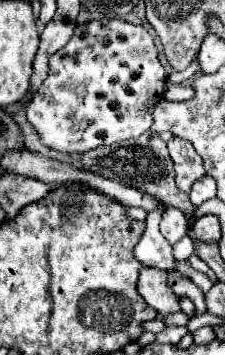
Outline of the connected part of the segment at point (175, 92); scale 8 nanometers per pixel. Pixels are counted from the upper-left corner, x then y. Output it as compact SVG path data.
M167 85L167 91L165 91L165 97L175 101L191 99L191 95L195 95L195 89L191 89L189 85Z

